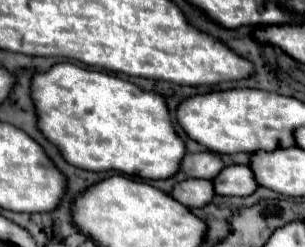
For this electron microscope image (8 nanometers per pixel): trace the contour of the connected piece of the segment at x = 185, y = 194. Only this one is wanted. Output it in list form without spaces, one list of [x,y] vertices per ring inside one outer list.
[[[184,180],[174,184],[170,196],[174,196],[174,200],[188,208],[200,208],[214,198],[214,190],[212,184],[206,180]]]

